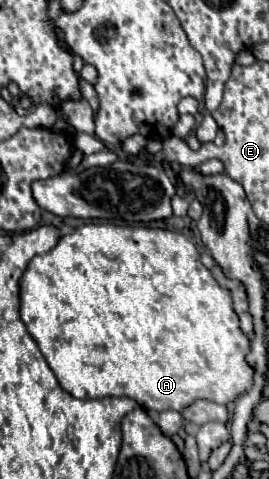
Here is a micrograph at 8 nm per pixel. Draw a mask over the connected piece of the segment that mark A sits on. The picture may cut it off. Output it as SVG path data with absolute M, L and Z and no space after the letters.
M109 221L87 222L75 228L71 234L59 238L57 246L49 252L35 256L19 278L21 288L21 320L27 326L27 332L37 342L41 354L45 356L49 368L55 372L63 390L67 390L75 398L107 398L107 396L127 396L133 398L139 406L147 410L177 410L181 412L197 398L205 398L217 404L229 404L239 394L251 388L253 370L245 362L245 354L249 352L249 338L239 328L239 318L231 304L229 290L221 288L211 272L199 262L199 252L195 244L191 244L183 234L147 227L143 224L131 226L115 226Z

